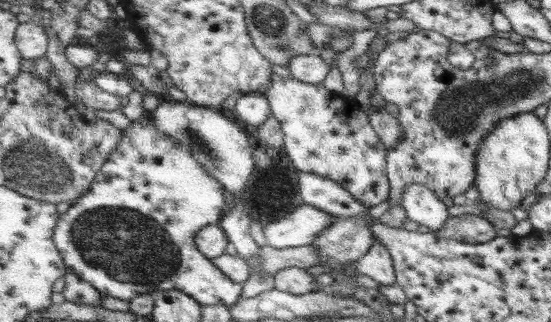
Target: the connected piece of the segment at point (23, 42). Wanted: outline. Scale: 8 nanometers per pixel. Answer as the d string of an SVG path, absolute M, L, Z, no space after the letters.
M33 21L21 24L16 40L25 59L36 60L46 57L51 46L49 30Z

